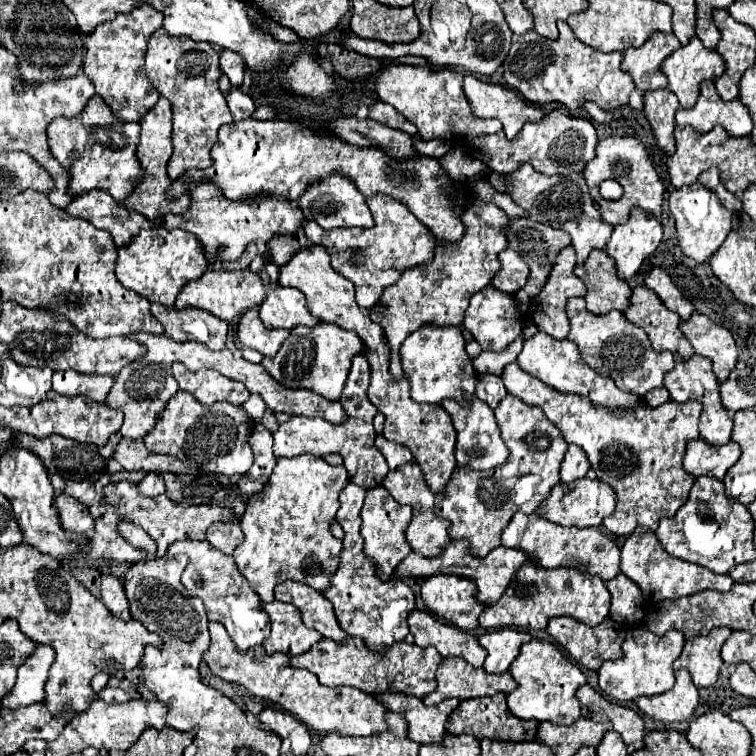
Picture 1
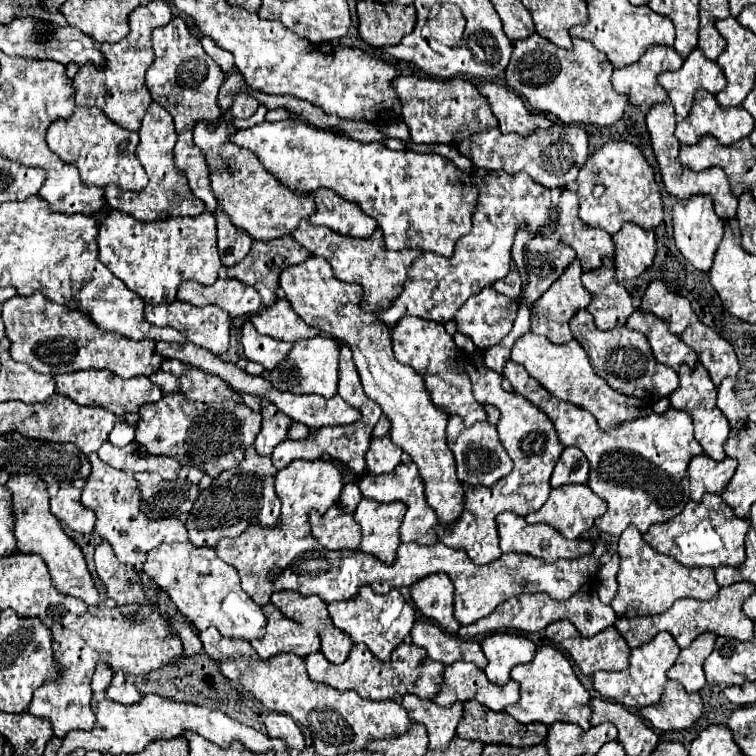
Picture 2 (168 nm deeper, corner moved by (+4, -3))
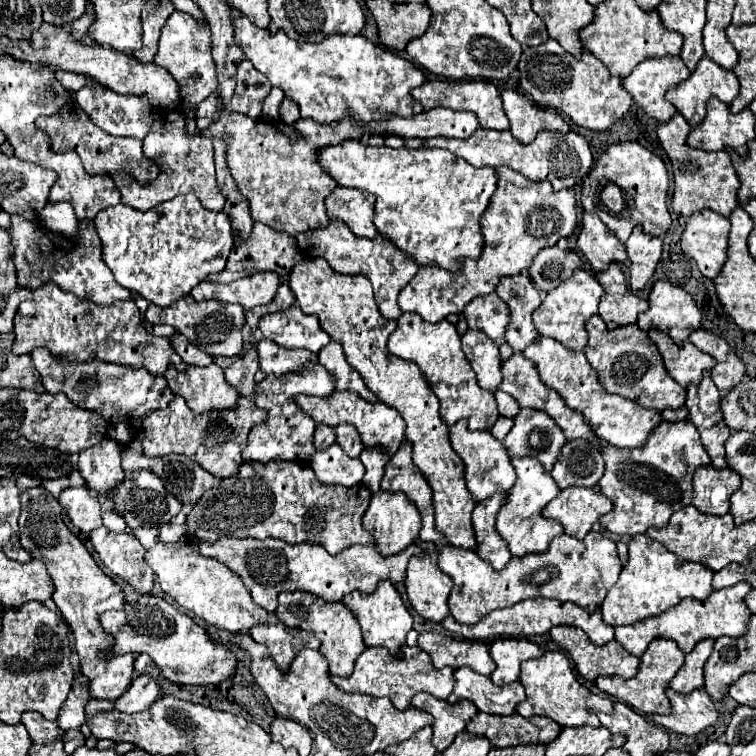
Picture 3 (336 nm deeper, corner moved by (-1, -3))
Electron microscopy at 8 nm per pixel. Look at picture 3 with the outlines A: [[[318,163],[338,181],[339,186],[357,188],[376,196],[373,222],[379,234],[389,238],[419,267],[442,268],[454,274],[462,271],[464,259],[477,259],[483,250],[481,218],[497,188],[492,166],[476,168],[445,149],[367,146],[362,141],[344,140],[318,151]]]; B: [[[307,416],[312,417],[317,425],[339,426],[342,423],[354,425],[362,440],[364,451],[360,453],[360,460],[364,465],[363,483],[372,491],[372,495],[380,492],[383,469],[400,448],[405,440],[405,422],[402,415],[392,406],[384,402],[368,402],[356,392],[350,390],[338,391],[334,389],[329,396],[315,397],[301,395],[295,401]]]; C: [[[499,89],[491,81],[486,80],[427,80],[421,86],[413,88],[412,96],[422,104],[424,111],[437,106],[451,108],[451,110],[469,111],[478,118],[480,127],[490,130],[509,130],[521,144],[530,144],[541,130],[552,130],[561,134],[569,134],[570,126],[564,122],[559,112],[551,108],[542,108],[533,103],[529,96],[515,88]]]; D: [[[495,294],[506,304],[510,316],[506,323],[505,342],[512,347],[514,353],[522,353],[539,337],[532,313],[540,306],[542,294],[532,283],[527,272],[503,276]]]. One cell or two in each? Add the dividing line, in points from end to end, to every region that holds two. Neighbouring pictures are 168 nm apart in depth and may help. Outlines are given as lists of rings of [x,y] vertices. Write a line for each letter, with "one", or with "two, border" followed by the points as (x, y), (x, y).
A: one
B: two, border (364, 449), (366, 447), (377, 447), (389, 457)
C: two, border (502, 90), (500, 98), (509, 129)
D: one

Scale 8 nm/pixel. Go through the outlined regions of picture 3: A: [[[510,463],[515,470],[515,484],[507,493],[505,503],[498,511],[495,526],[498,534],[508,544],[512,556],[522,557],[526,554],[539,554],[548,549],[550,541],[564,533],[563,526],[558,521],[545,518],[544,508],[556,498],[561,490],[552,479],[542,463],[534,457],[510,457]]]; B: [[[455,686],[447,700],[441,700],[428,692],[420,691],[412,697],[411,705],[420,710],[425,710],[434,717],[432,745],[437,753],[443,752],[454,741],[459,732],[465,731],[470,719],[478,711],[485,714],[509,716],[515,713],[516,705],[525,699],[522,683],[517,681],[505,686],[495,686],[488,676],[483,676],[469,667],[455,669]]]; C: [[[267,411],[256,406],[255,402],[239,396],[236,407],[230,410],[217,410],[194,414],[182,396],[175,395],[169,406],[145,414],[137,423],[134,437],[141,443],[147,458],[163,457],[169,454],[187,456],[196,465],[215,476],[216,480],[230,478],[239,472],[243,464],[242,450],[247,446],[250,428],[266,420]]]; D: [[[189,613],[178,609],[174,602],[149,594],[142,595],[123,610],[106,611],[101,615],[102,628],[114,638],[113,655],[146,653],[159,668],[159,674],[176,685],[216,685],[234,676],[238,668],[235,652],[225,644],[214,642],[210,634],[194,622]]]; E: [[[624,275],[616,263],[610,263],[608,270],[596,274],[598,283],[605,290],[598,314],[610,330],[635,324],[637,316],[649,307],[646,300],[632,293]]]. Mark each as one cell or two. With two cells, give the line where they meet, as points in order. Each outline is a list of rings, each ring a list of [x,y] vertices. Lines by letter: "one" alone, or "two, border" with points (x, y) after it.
A: one
B: two, border (446, 701), (454, 702), (459, 699), (468, 699), (478, 710)
C: one
D: one
E: one

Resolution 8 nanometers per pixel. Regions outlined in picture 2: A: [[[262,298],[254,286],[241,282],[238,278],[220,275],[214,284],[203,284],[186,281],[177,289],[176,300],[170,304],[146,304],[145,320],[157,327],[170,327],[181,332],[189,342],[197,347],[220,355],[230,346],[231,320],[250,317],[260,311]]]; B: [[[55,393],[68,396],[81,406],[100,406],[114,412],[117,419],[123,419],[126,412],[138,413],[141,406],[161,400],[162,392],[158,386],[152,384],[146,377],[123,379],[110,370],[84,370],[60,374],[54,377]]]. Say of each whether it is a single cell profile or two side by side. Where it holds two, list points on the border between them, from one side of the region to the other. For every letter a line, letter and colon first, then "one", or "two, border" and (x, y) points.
A: two, border (176, 299), (201, 307), (210, 305), (220, 307), (231, 319)
B: one

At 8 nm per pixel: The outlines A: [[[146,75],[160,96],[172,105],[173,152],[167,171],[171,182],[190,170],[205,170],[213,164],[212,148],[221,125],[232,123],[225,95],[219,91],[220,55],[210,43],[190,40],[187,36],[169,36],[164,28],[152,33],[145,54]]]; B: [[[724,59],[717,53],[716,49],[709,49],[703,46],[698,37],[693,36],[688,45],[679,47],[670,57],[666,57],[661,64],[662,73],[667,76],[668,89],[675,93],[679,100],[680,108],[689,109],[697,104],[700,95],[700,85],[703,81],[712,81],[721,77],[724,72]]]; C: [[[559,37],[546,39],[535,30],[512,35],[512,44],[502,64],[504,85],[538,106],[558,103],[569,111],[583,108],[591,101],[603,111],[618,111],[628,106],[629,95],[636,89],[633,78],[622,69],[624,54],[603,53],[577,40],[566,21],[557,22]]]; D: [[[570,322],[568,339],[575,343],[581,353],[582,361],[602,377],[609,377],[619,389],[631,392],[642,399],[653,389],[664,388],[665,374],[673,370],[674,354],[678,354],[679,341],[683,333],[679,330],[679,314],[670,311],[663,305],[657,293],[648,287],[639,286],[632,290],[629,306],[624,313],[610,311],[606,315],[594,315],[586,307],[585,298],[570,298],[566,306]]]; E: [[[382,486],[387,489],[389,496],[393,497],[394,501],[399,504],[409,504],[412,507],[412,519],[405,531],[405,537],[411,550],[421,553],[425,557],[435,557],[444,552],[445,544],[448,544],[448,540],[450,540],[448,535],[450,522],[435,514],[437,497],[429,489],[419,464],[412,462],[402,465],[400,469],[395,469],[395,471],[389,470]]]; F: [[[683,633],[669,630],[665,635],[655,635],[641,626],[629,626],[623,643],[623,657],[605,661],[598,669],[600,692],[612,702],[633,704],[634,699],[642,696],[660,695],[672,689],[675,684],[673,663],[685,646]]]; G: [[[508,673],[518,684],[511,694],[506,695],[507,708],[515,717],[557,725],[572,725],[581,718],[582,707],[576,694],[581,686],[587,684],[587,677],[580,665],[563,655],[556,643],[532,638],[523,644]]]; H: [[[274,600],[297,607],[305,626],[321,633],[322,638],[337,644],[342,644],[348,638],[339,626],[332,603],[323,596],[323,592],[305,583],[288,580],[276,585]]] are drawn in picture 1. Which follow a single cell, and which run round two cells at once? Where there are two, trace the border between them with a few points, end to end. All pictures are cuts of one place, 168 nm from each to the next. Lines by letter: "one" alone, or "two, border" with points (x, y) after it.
A: one
B: one
C: one
D: two, border (624, 313), (624, 316), (648, 337), (655, 350), (668, 350), (673, 354)
E: one
F: one
G: one
H: one

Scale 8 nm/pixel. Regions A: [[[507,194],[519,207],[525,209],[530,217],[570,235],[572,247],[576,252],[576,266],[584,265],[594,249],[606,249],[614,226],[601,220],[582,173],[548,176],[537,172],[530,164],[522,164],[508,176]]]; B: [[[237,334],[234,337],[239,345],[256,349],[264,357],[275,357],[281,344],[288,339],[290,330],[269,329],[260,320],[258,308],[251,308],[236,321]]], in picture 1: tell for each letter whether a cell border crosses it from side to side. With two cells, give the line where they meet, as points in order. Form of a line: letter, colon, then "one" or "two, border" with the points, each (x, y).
A: one
B: one

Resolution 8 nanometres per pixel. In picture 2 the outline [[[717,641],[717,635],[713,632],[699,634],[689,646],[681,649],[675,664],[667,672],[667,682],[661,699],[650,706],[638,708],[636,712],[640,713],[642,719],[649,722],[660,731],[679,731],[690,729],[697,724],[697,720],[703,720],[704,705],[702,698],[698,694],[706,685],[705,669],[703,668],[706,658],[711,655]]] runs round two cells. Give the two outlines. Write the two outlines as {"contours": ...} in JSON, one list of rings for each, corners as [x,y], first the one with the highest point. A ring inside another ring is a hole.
{"contours":[[[[713,632],[699,634],[689,646],[681,649],[675,664],[673,664],[667,672],[668,679],[677,680],[677,682],[680,682],[681,685],[685,687],[686,692],[689,693],[699,693],[704,689],[708,684],[708,681],[706,680],[705,669],[703,666],[706,658],[713,652],[715,641],[717,641],[717,635]]],[[[667,679],[661,699],[655,704],[650,704],[650,706],[638,708],[636,712],[640,713],[642,719],[649,720],[655,729],[658,728],[660,731],[679,731],[693,728],[693,726],[697,725],[693,724],[693,722],[703,720],[704,705],[698,693],[686,692],[685,687],[680,682]]]]}

